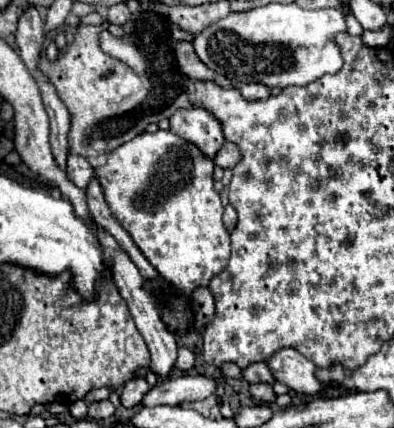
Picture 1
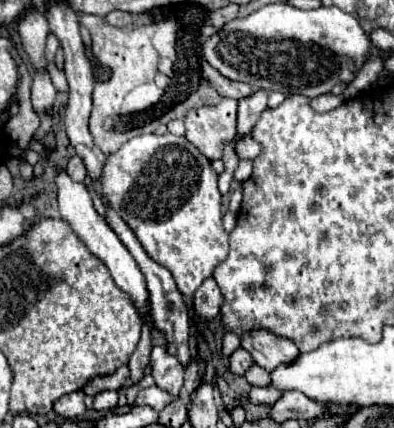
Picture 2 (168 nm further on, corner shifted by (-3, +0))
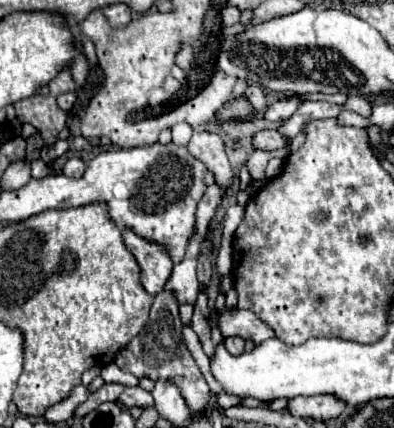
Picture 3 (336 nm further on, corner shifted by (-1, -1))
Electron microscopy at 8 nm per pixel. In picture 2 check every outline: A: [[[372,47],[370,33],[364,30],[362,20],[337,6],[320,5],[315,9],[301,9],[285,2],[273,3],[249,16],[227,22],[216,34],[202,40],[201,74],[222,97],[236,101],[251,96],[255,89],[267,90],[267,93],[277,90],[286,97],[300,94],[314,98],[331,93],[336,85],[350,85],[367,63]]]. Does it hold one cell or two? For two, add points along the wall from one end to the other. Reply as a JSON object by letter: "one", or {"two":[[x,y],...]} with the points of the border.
{"A":{"two":[[203,61],[207,61],[229,79],[243,81],[253,90]]}}

